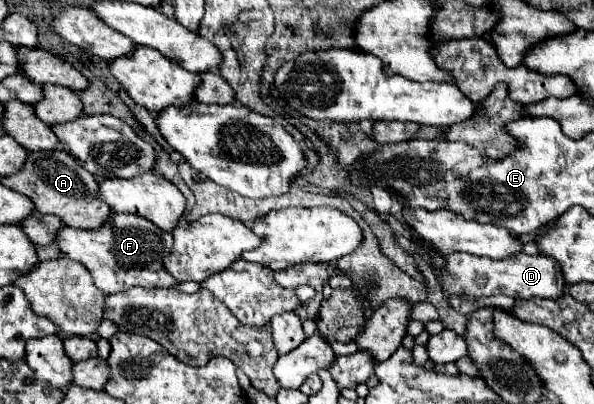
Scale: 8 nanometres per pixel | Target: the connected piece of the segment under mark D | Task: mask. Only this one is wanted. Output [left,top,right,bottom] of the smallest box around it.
[437,252,567,300]

